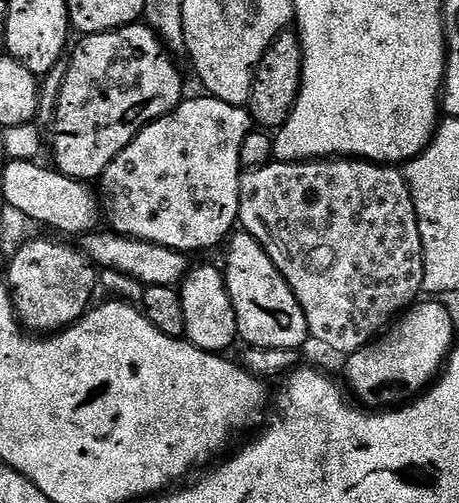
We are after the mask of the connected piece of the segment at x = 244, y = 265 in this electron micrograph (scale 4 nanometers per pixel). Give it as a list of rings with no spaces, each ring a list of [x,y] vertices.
[[[244,232],[234,233],[228,239],[228,246],[229,255],[225,258],[223,273],[235,308],[240,341],[245,341],[246,347],[301,350],[309,338],[307,316],[303,316],[303,308],[299,300],[295,300],[295,292],[291,292],[279,268],[271,264],[271,256],[267,256],[258,242]]]

